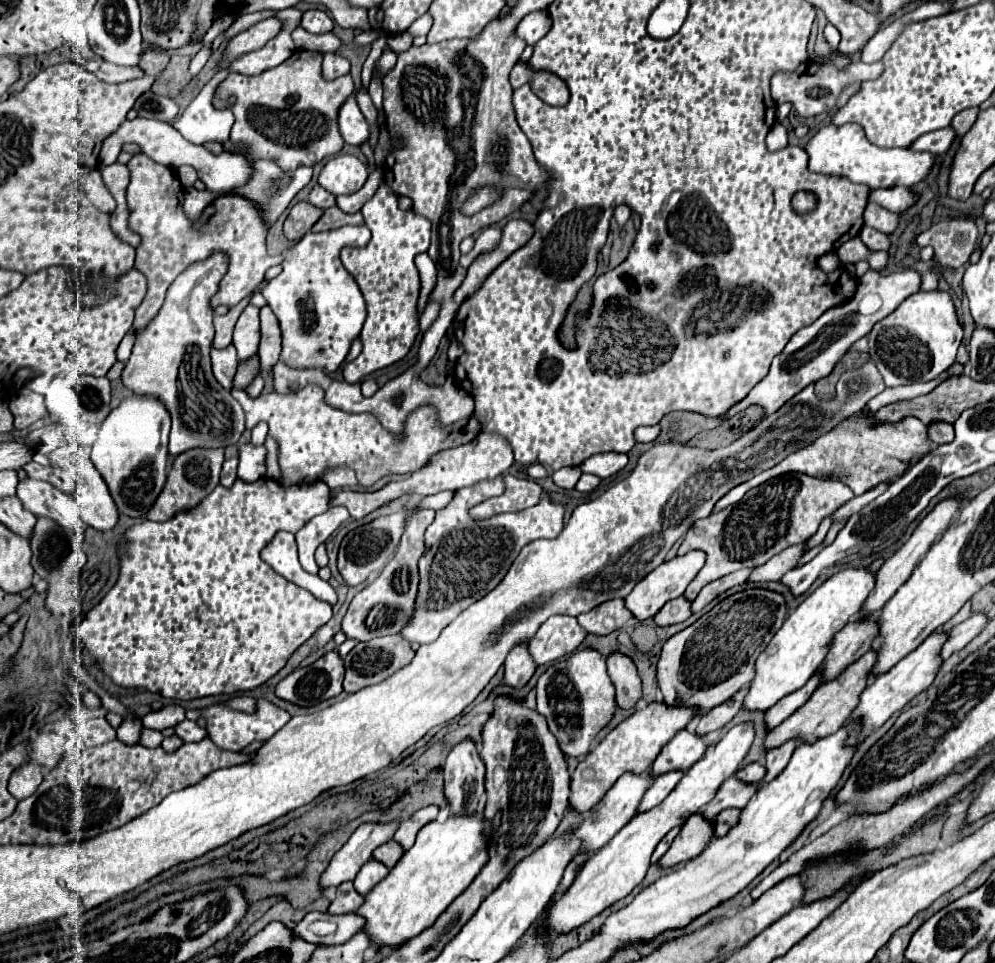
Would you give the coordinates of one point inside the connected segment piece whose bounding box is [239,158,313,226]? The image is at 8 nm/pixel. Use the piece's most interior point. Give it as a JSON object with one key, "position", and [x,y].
{"position":[272,189]}

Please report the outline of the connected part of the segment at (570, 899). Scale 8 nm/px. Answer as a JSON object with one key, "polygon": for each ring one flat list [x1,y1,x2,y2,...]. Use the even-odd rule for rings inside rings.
{"polygon":[[743,722,733,726,719,744,709,746,705,756,697,760,681,778,681,782,675,786,675,790,655,808,637,814,631,824,623,826,619,834,613,836,611,842,607,842,601,850,597,850,587,864,581,868,579,876,575,878,575,884,555,898,555,902,549,908,547,914,547,928,557,934,557,932,567,932,571,928,577,928,579,924,585,924,599,912,603,912,607,906,615,904,617,900,625,898,647,874,651,866,651,854,655,846,661,842,661,838,675,826,683,824,691,814,699,812,705,804,709,804,715,798,715,792,727,780,737,772,745,756,749,754,749,748,755,740,755,726,751,722]]}

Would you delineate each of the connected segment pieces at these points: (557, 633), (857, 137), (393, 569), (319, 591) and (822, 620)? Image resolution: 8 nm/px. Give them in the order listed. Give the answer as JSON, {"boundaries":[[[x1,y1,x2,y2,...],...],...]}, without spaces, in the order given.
{"boundaries":[[[563,614,551,616,531,638,529,652,537,664,551,664,565,654,575,652,583,638,585,632,583,628,579,628,577,618]],[[843,124,821,128,805,146,809,154,809,170,827,176,845,176,855,184,865,184,871,190,875,188,893,188,893,186,913,186,921,182,931,164,933,154,929,152,911,152,905,148,879,148,871,144,865,136,865,130,859,124]],[[411,510,407,514,403,536,401,536,395,556,387,562,387,566,377,576,377,580,371,582,367,588,363,588,349,604,349,610,341,624,341,630,345,632,347,638,361,642,361,640,377,638,377,636,397,634,399,628,403,628,403,624,407,624,407,620,411,618,411,608,413,608,415,592,417,592,417,584,419,584,417,558,425,550,423,534,425,534,427,526,433,522,433,518,435,518,435,510]],[[277,532,275,538,261,550,261,558,281,576,285,576,289,582,307,588,309,592,313,592,313,596,317,596,319,600,325,600,329,604,337,602,335,590,321,580,319,576,313,576,309,572,305,572,299,564,297,558,297,544,295,544,295,536,291,532]],[[847,566,827,578,813,594,809,594,777,630,765,652,757,658,757,674,743,702,749,710,767,710,789,692,799,690,825,660,835,634,861,612,867,596,875,588,875,572,869,566]]]}

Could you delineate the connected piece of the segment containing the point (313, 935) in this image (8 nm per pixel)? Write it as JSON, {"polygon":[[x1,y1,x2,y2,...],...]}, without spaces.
{"polygon":[[309,912,295,928,295,936,321,944,321,946,335,946,347,942,353,934,365,928,365,918,351,912,347,916,333,916,323,912]]}

